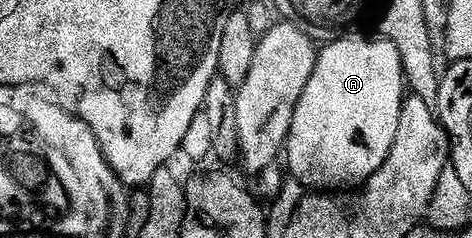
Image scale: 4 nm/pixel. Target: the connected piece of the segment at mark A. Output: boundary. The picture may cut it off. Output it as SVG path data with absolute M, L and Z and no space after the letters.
M365 37L369 39L334 39L332 43L324 44L320 48L317 64L311 73L311 81L307 81L307 89L303 89L303 97L297 102L295 117L291 121L289 138L285 141L284 150L289 151L289 171L292 178L297 179L306 189L325 189L321 187L337 187L340 183L364 184L387 161L387 153L391 153L391 145L395 145L395 133L399 129L399 113L401 112L401 100L407 91L407 84L401 69L401 58L384 37Z

